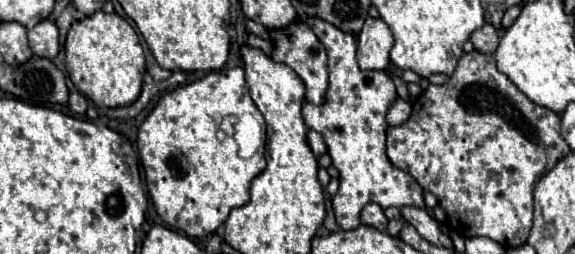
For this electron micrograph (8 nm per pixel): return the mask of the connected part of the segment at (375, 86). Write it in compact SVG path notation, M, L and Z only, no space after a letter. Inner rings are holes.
M299 17L299 21L309 23L313 33L323 43L329 57L329 87L325 91L325 101L313 105L303 101L303 121L309 129L323 135L327 153L339 171L339 191L333 195L331 205L335 211L337 225L341 229L359 227L359 213L367 203L377 203L387 207L413 205L425 209L423 189L419 183L393 167L385 155L387 137L387 111L397 101L397 91L391 77L383 71L361 71L357 65L357 43L354 35L325 23L323 19Z

